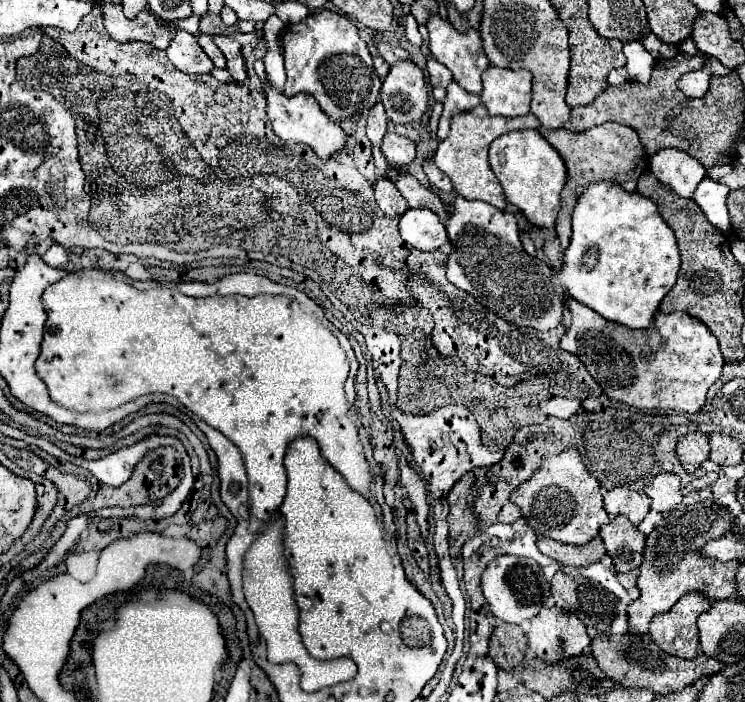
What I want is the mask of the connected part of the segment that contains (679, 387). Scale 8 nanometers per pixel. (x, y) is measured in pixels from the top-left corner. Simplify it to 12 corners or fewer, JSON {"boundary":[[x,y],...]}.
{"boundary":[[568,299],[560,341],[612,401],[698,413],[724,359],[708,327],[628,329]]}

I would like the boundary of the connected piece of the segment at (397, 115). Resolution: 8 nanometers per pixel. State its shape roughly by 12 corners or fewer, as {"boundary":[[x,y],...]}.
{"boundary":[[410,61],[390,67],[382,105],[392,123],[428,109],[424,73]]}

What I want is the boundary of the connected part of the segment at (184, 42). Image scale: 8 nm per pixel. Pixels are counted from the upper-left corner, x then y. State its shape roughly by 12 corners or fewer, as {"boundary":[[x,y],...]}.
{"boundary":[[176,31],[166,55],[190,75],[214,69],[196,37]]}

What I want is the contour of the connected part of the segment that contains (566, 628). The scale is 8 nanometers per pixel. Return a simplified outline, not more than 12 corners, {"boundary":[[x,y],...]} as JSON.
{"boundary":[[544,607],[528,647],[546,663],[580,655],[590,645],[584,623]]}

